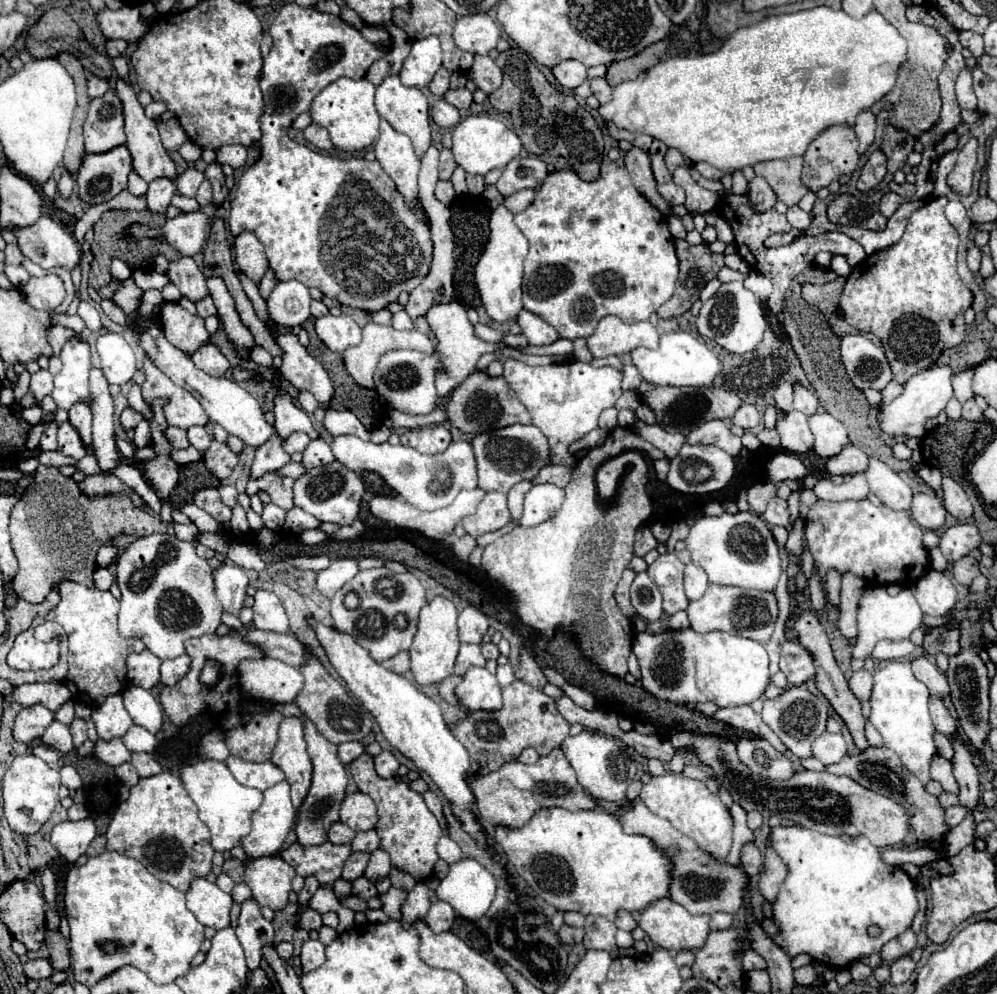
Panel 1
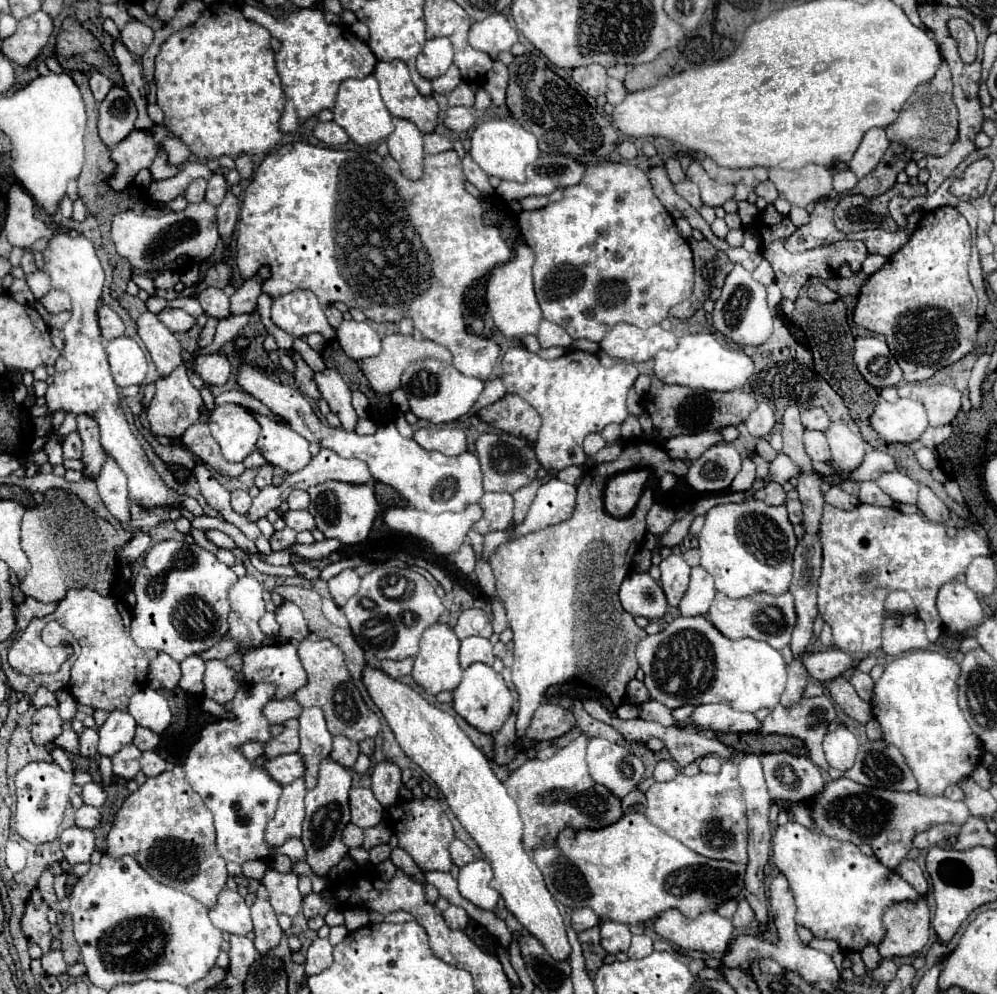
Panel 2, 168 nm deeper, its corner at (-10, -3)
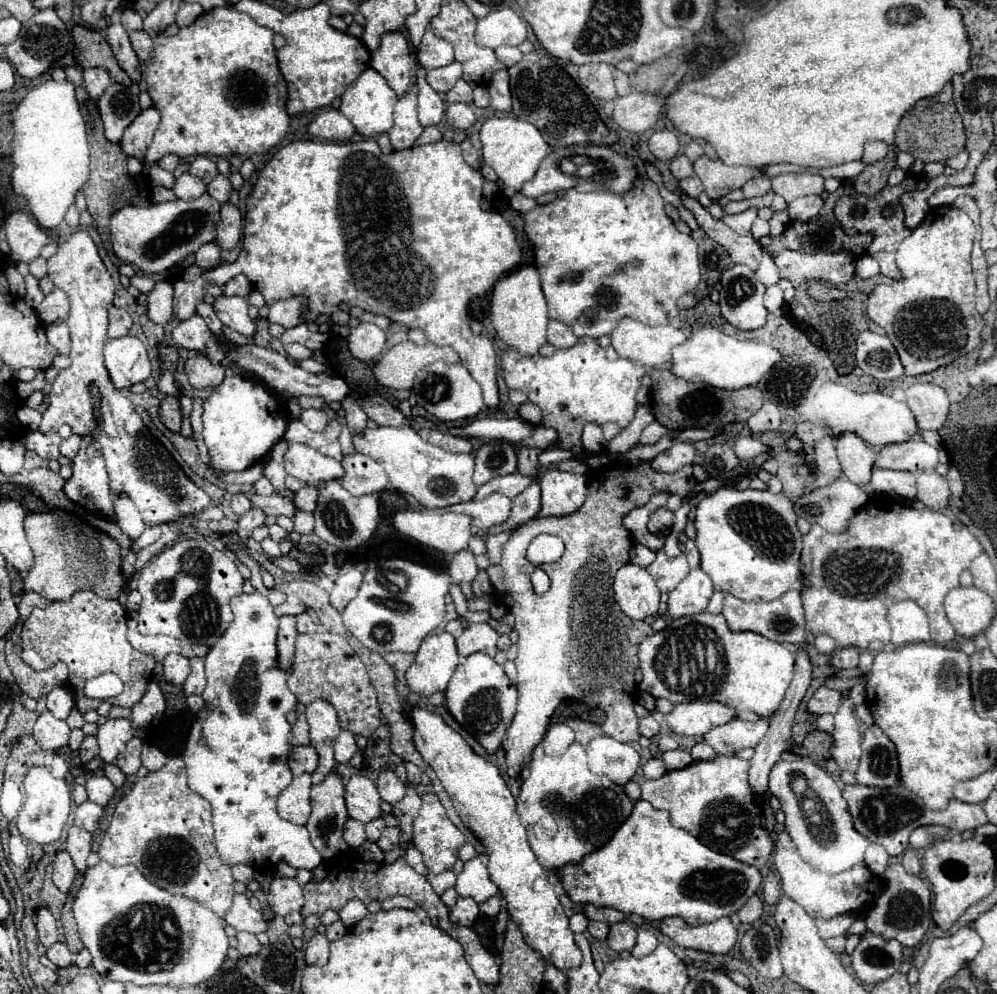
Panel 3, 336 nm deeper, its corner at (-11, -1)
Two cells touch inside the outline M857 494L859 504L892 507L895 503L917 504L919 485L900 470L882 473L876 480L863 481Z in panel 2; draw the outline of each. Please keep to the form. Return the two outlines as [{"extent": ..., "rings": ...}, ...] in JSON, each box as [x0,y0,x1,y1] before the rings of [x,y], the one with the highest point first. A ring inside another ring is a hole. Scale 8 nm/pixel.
[{"extent":[875,470,919,504],"rings":[[[900,470],[882,473],[875,483],[889,495],[895,503],[917,504],[919,485],[909,475]]]},{"extent":[857,480,894,507],"rings":[[[875,480],[863,481],[859,484],[860,492],[857,494],[859,504],[874,505],[880,507],[892,507],[894,500],[886,495],[882,489],[875,483]]]}]

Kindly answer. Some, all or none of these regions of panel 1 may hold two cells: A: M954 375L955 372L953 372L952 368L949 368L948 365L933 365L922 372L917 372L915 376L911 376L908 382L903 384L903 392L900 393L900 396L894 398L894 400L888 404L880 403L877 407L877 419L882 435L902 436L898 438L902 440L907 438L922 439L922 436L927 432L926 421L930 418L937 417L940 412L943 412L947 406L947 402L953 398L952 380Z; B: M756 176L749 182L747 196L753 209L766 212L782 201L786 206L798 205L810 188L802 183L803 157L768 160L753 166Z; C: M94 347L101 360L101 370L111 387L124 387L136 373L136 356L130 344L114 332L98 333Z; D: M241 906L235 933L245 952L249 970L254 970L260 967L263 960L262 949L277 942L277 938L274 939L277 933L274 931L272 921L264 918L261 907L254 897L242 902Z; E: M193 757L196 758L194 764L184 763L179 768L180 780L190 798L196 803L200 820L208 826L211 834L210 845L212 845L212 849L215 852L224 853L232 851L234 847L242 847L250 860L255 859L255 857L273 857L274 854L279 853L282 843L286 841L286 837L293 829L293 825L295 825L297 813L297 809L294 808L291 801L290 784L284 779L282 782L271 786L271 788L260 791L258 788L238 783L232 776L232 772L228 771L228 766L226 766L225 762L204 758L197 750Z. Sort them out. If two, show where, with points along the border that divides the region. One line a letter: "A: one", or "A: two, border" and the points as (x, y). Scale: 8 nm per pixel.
A: one
B: two, border (756, 175), (759, 175), (767, 183), (777, 200)
C: one
D: one
E: two, border (263, 791), (262, 801), (250, 816), (250, 830), (241, 840), (241, 846)

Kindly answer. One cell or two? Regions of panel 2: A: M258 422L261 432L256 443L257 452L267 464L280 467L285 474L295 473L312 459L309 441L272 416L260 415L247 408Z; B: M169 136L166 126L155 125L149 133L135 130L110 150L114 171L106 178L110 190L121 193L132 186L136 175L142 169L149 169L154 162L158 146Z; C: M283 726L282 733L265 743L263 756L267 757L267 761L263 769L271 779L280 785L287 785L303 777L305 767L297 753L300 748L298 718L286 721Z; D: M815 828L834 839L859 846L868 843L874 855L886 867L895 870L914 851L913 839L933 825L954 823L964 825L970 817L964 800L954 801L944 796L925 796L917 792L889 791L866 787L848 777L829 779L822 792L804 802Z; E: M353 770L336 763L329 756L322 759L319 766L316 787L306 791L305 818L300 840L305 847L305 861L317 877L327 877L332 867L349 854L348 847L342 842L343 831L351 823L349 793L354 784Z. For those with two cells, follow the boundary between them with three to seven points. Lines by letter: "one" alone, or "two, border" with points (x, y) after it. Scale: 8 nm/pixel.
A: one
B: one
C: two, border (296, 752), (288, 752), (267, 758)
D: one
E: one

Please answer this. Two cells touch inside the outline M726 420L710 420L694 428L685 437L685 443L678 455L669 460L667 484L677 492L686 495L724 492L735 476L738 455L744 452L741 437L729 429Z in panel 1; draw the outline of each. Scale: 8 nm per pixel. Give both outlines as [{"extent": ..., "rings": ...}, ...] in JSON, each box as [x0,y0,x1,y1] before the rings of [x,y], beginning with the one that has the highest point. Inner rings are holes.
[{"extent":[685,420,744,458],"rings":[[[726,420],[704,422],[704,424],[694,428],[686,435],[685,443],[718,446],[718,448],[722,448],[730,456],[738,458],[738,455],[744,452],[744,448],[740,440],[741,437],[736,436],[729,429],[729,422]]]},{"extent":[667,443,737,495],"rings":[[[684,443],[678,455],[669,460],[667,484],[677,492],[686,495],[724,492],[730,480],[735,476],[737,458],[714,445]]]}]

